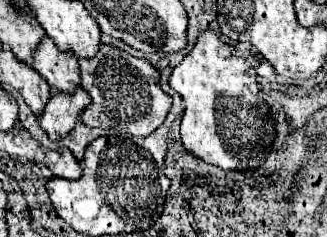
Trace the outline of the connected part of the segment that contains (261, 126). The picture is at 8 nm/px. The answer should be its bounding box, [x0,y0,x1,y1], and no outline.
[169,33,275,171]

